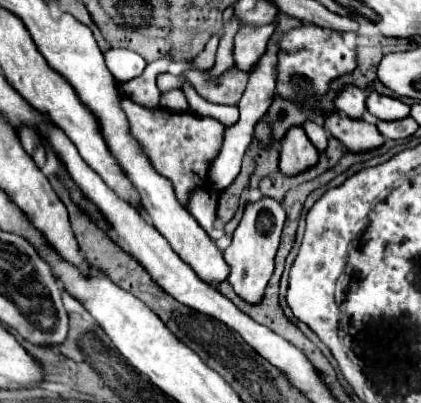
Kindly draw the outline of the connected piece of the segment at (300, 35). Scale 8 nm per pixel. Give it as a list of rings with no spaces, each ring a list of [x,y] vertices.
[[[303,23],[301,27],[295,27],[287,33],[283,33],[277,39],[279,51],[279,63],[277,63],[277,85],[275,85],[275,95],[287,101],[293,101],[295,105],[303,107],[307,93],[301,95],[301,89],[295,85],[297,79],[309,79],[311,83],[311,95],[315,101],[325,97],[331,91],[331,83],[339,79],[341,75],[353,73],[357,69],[357,53],[355,49],[349,49],[343,43],[343,37],[339,31],[323,29],[313,23]]]

